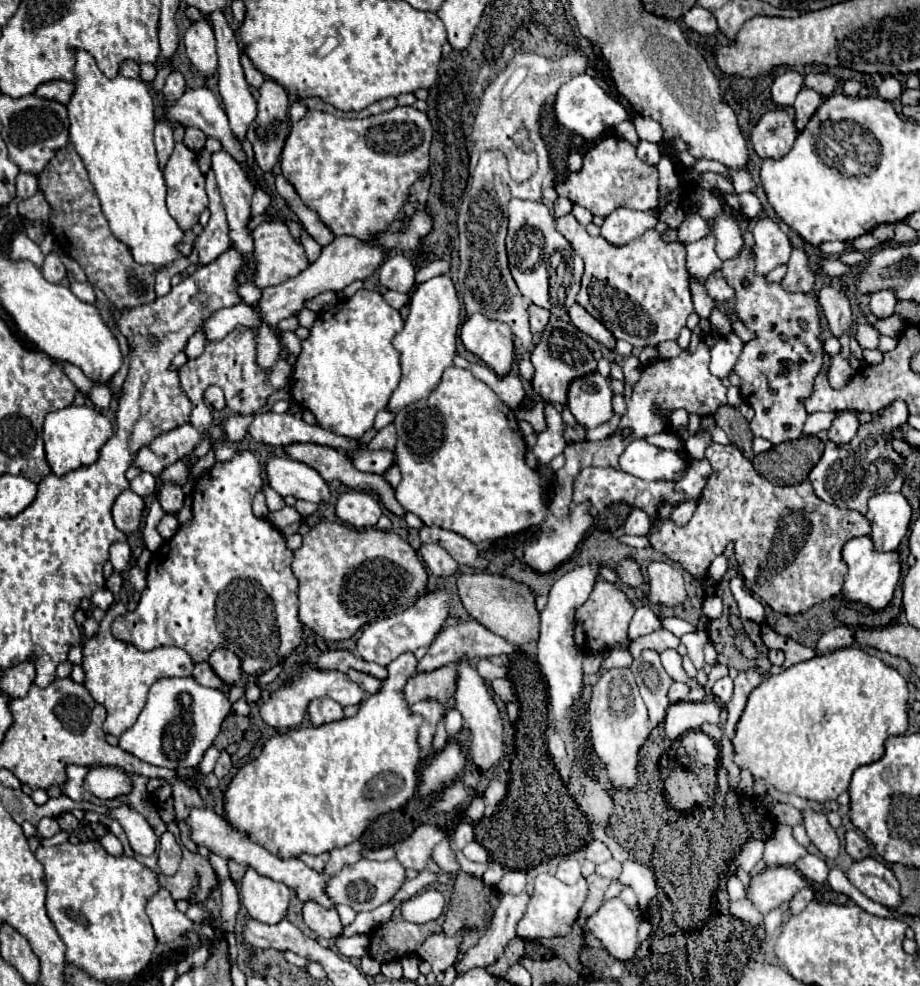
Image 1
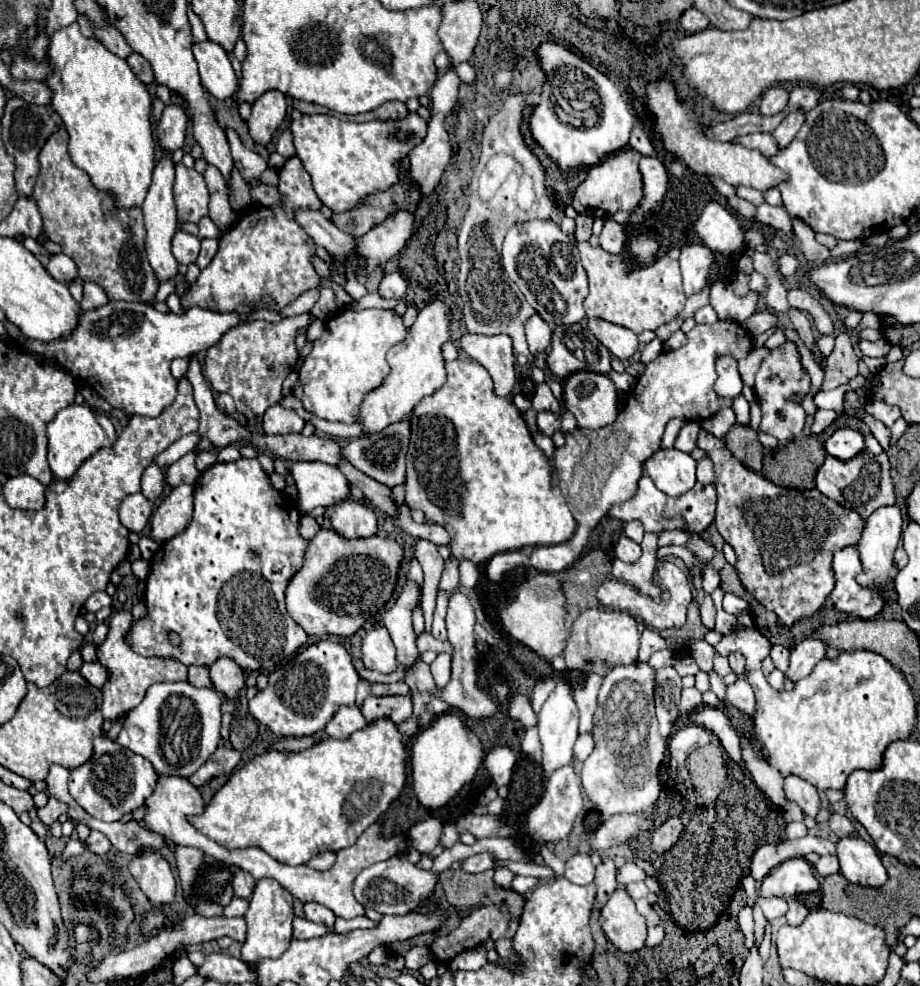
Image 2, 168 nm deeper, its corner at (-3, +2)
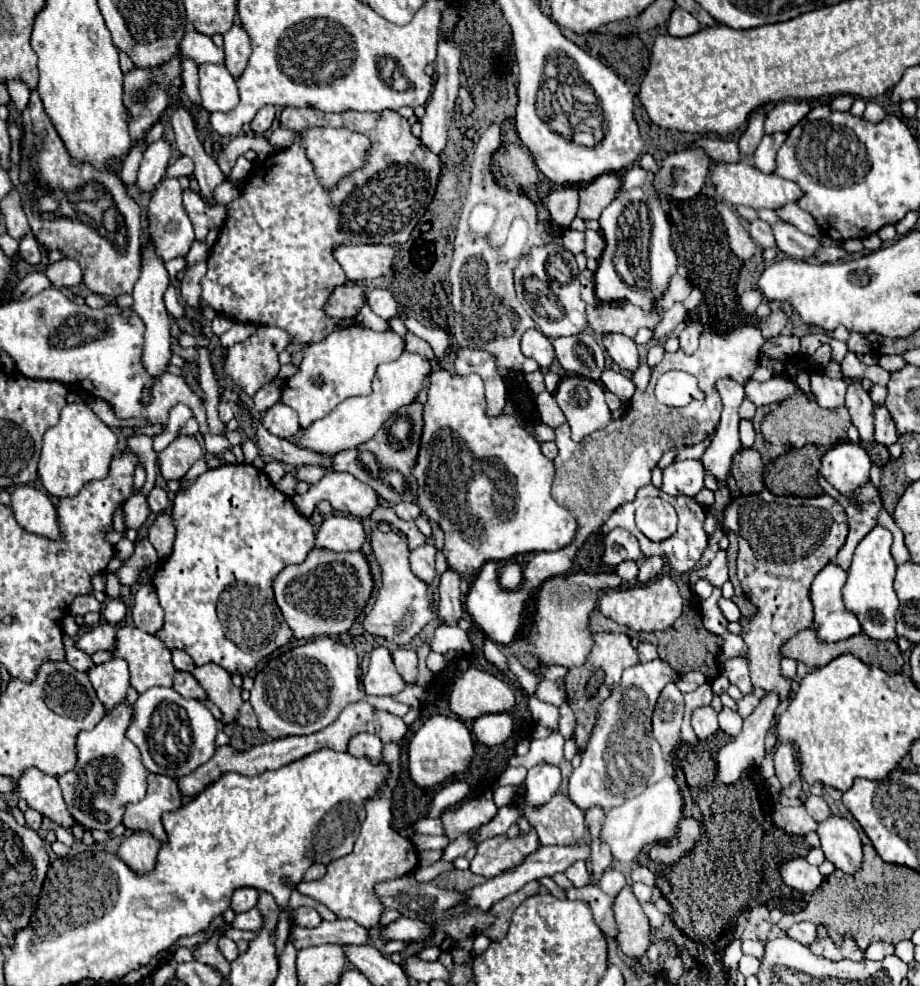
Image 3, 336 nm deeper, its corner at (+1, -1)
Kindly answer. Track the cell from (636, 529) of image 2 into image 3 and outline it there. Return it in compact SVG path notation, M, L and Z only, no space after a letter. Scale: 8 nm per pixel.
M613 529L603 537L603 563L609 567L617 567L623 561L637 561L641 557L641 549L637 539L625 529Z

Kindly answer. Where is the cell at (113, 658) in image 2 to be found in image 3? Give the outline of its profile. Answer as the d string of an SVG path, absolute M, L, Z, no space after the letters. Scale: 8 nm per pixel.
M119 627L117 629L117 649L113 651L113 657L123 657L129 663L131 671L131 685L143 693L153 685L161 687L171 687L173 685L173 663L171 663L171 651L165 647L165 643L149 635L137 627Z

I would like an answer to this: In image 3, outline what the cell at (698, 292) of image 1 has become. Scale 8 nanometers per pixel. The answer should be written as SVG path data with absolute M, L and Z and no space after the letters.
M689 323L681 333L679 333L679 345L683 353L695 353L699 345L699 335L701 335L701 325L699 323Z

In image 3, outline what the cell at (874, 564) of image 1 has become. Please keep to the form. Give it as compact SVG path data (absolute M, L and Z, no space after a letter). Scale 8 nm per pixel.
M829 563L821 573L817 573L817 577L813 579L811 583L811 589L809 589L809 597L811 597L811 603L813 603L813 613L815 613L815 619L813 619L813 629L817 631L817 641L821 643L835 643L835 641L843 641L843 639L849 639L857 633L861 633L861 625L857 621L857 617L853 613L847 613L845 611L845 605L843 605L843 597L841 597L841 589L845 585L845 571L833 563Z

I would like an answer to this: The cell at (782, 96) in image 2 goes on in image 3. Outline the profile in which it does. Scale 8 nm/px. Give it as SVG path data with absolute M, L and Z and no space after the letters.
M757 111L751 119L749 119L749 125L745 129L745 133L741 135L739 139L739 149L741 153L745 153L745 157L753 157L757 145L761 143L763 139L763 121L765 121L765 115L761 111Z

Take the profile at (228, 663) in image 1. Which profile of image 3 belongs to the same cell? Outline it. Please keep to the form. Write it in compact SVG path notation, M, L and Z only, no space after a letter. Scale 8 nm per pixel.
M207 663L193 669L193 677L205 689L207 697L221 709L221 723L233 723L241 707L241 689L231 683L231 673L215 663Z

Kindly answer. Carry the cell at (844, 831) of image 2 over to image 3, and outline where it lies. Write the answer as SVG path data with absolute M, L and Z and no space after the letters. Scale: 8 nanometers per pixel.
M809 795L809 797L807 797L807 801L805 801L805 809L807 809L807 813L809 813L817 823L823 821L825 817L833 815L831 809L827 807L827 803L825 803L821 797L817 797L817 795Z

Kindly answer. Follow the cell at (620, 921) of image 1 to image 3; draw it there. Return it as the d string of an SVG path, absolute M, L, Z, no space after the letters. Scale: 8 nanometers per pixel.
M629 887L621 889L613 903L613 911L619 927L617 943L621 951L631 959L643 957L651 943L651 927L647 915L643 913L643 907L639 905L637 897Z

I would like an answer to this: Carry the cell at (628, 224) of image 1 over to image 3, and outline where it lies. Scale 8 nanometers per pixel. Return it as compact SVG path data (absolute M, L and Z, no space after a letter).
M587 229L587 231L585 231L585 249L583 249L585 257L587 257L587 259L589 259L589 257L599 259L601 253L603 253L603 249L605 249L605 241L603 241L601 233Z

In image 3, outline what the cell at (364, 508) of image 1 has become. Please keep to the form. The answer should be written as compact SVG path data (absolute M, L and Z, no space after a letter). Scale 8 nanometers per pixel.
M329 515L315 535L315 547L327 551L359 551L367 533L359 519Z

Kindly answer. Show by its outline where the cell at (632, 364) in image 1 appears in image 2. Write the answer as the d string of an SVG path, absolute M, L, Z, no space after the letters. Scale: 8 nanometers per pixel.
M575 372L563 382L563 406L577 418L581 428L603 428L619 414L619 390L597 372Z

